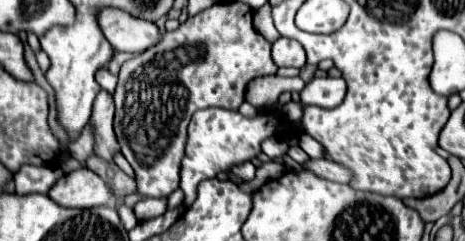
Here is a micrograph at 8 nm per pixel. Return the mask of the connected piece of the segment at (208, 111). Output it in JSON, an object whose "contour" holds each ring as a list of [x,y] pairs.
{"contour":[[[205,108],[197,110],[191,118],[189,124],[189,140],[187,140],[187,150],[185,158],[181,164],[181,190],[185,192],[183,206],[191,206],[195,202],[197,186],[199,182],[207,178],[215,178],[219,172],[229,170],[235,164],[249,162],[261,153],[261,142],[271,136],[281,136],[285,132],[299,132],[301,124],[285,124],[281,122],[279,116],[273,114],[261,114],[257,118],[243,118],[239,112],[225,110],[225,108]]]}

